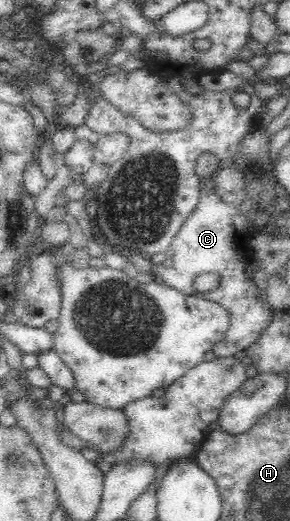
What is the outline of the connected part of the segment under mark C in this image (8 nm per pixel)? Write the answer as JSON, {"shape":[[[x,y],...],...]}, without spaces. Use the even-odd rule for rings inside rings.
{"shape":[[[207,152],[197,158],[196,165],[200,180],[199,201],[173,238],[165,253],[165,260],[153,266],[152,273],[161,283],[187,295],[201,296],[229,312],[229,329],[225,331],[225,337],[211,349],[216,357],[233,356],[237,351],[249,347],[261,335],[271,319],[273,309],[269,304],[257,302],[257,286],[245,276],[245,263],[247,259],[251,259],[249,255],[254,250],[250,239],[256,234],[256,229],[251,224],[252,216],[241,216],[236,205],[223,202],[219,194],[213,193],[214,182],[211,178],[224,166],[223,161]],[[203,273],[221,275],[219,287],[209,292],[197,292],[193,282]]]}

